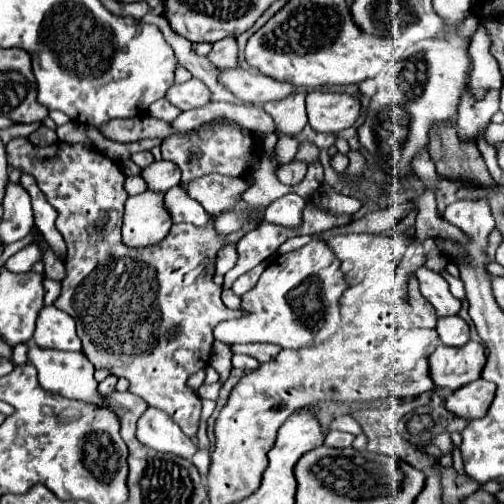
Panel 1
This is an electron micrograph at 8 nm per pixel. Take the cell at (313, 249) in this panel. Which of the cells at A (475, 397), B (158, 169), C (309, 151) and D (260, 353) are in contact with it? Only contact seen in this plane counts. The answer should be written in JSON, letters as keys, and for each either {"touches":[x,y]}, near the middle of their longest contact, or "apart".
{"A":"apart","B":"apart","C":"apart","D":{"touches":[258,342]}}

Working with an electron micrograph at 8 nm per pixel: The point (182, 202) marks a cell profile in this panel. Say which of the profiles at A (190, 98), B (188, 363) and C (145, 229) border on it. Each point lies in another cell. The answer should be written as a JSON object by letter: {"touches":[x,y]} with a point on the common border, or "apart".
{"A":"apart","B":{"touches":[194,224]},"C":{"touches":[167,208]}}

